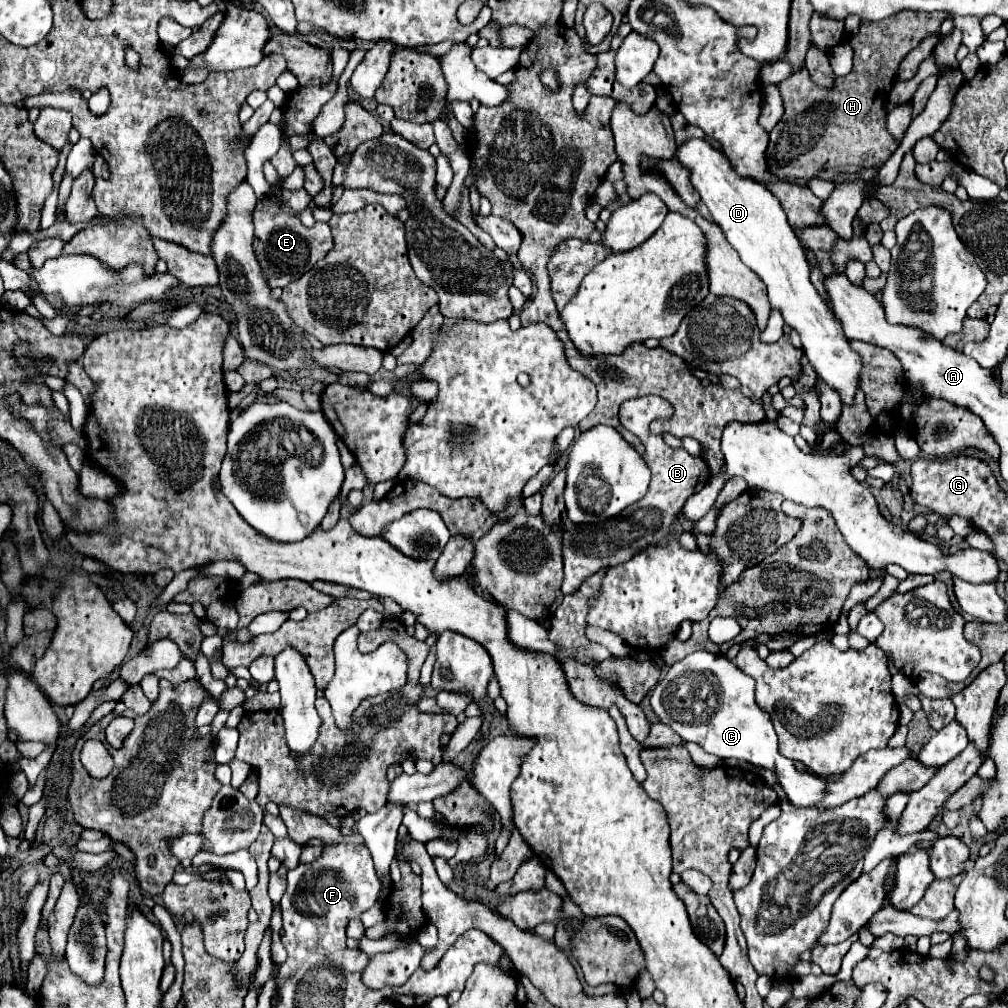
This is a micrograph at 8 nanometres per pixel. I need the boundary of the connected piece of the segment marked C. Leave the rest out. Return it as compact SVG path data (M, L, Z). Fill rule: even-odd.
M695 651L669 667L669 671L653 689L651 707L661 723L669 725L685 741L699 743L707 753L713 753L719 759L745 759L753 765L775 771L783 791L795 807L813 807L825 797L831 781L807 771L797 771L793 761L777 751L777 735L773 723L755 703L755 681L739 671L725 655ZM701 695L715 695L717 699L717 709L703 723Z

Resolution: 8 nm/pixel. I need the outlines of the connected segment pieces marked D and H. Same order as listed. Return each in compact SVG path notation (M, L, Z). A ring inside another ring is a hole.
M685 139L677 149L675 149L675 159L689 169L691 173L691 183L695 187L695 191L701 195L701 201L707 205L713 221L723 229L725 237L729 239L729 243L737 249L741 261L751 267L767 285L769 291L769 303L775 311L779 311L783 315L783 321L795 329L801 337L803 343L803 351L809 359L809 363L813 365L813 369L817 371L817 375L837 391L837 395L841 397L841 401L845 405L853 405L855 403L855 395L861 389L861 353L857 353L851 347L849 337L843 331L841 321L835 317L833 309L829 307L829 303L819 295L819 291L813 287L811 283L811 267L809 261L799 245L797 233L793 231L793 227L789 225L789 221L785 219L785 211L781 207L781 203L777 201L777 197L761 183L757 183L751 177L741 177L733 163L729 161L729 157L721 151L715 149L707 139Z
M901 11L901 15L893 15L893 19L883 19L881 23L861 23L859 33L851 39L855 51L853 71L845 77L835 77L833 87L813 83L805 67L781 81L779 91L785 115L781 123L771 129L771 171L781 181L789 177L799 185L805 185L807 179L827 167L883 165L899 147L885 129L885 103L897 81L899 63L927 35L939 33L939 25L945 17L945 13Z

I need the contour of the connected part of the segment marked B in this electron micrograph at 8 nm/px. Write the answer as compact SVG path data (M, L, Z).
M655 395L637 398L635 401L625 401L621 405L619 417L623 427L635 433L645 445L643 459L651 469L651 485L647 495L641 501L627 507L621 515L605 523L581 525L581 527L575 527L573 523L563 525L565 527L565 539L563 539L563 555L565 555L563 593L565 595L577 591L577 587L583 583L585 577L605 567L613 567L629 561L633 555L647 549L649 543L653 545L661 543L669 535L671 525L677 521L679 511L687 501L687 497L701 491L709 483L711 469L703 457L693 457L683 447L673 449L663 441L661 435L649 433L652 415L673 415L673 412L673 407L667 400Z

